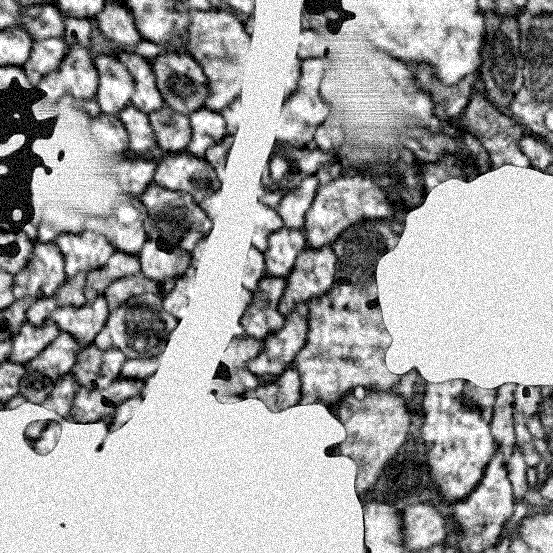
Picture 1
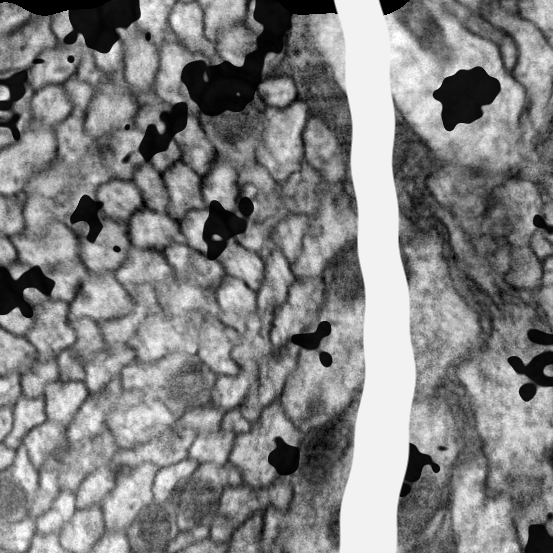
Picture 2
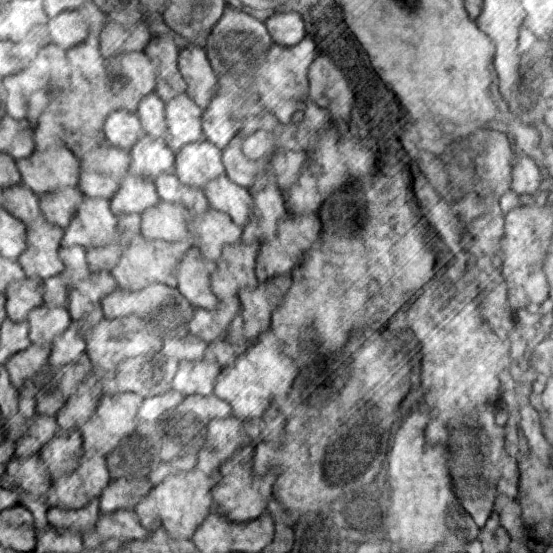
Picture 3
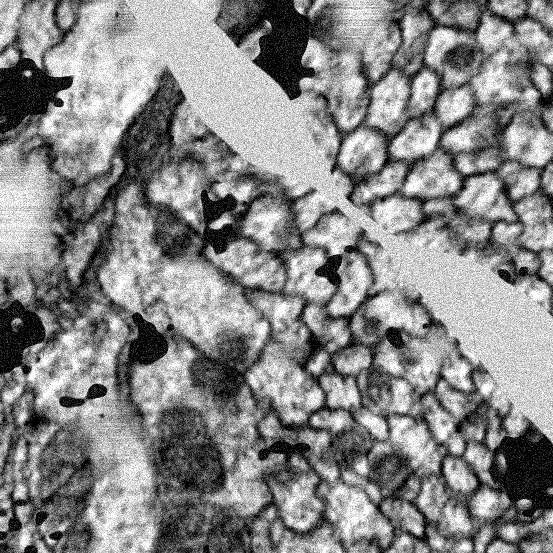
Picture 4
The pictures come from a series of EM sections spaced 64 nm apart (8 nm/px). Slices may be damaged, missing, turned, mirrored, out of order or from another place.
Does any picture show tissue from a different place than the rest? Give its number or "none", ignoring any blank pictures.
none

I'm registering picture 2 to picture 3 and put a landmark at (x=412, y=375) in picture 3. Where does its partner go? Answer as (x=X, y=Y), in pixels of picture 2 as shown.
(x=468, y=428)

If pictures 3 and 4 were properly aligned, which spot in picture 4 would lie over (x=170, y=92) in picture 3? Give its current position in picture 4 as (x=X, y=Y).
(x=406, y=69)

